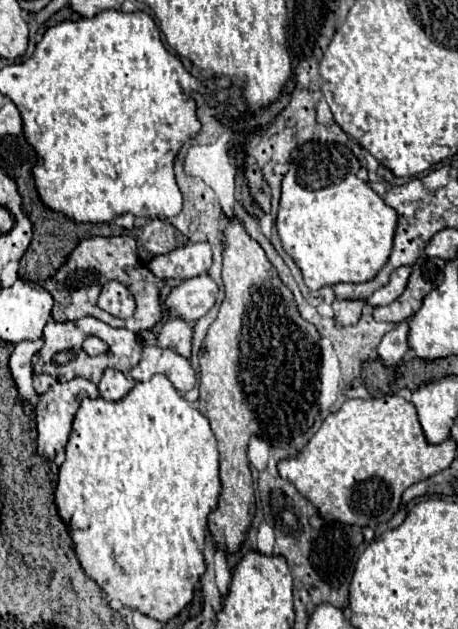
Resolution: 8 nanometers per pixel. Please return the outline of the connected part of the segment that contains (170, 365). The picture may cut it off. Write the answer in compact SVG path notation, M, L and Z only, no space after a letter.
M157 345L143 347L143 359L129 371L129 375L135 381L147 381L155 373L167 375L179 393L187 393L197 383L189 359L177 355L173 349L161 349Z

